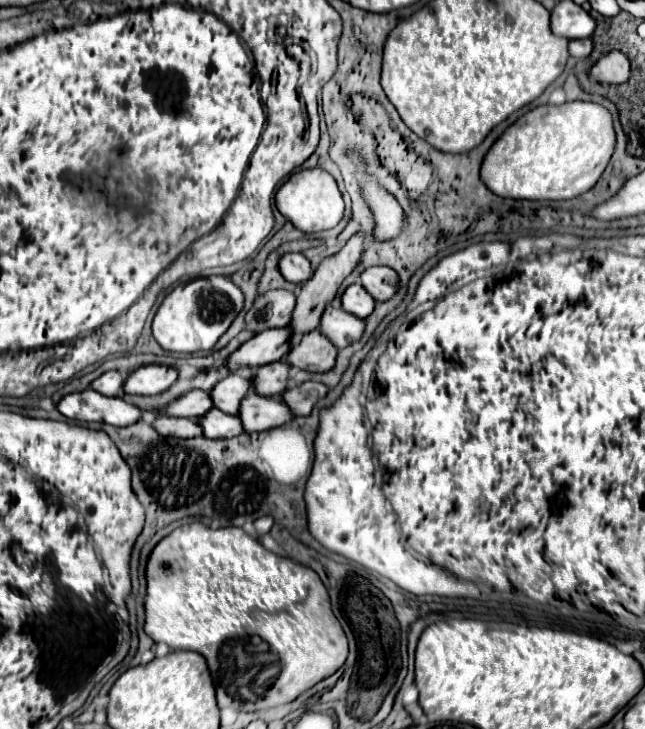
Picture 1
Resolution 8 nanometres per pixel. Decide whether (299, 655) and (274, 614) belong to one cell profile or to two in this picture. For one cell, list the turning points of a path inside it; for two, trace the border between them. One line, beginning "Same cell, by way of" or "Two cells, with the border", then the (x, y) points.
Same cell, by way of (286, 632)

